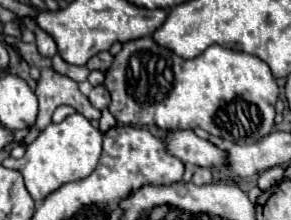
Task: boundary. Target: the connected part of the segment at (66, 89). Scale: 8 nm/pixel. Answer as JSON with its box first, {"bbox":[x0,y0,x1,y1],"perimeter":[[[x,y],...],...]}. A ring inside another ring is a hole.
{"bbox":[35,68,101,130],"perimeter":[[[41,68],[41,80],[37,82],[35,94],[39,98],[39,116],[35,120],[37,130],[45,130],[51,124],[51,116],[61,104],[75,108],[75,112],[83,114],[91,122],[101,118],[101,110],[91,106],[87,96],[81,94],[77,82],[53,68]]]}

